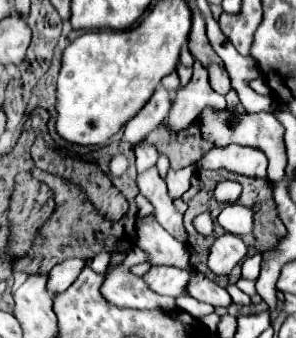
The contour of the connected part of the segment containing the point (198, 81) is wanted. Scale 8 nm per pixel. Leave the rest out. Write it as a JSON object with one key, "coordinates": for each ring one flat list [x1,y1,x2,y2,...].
{"coordinates":[[194,65,194,75,186,87,180,87,172,99,172,107,164,119,164,125,172,131,182,131,190,123,194,123,196,115,200,115,200,109,206,105,214,109,224,109,226,99,212,91,208,85,208,73,202,65]]}

